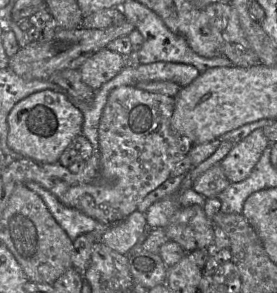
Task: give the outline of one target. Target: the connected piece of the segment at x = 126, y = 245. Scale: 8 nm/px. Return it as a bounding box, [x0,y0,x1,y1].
[101,209,148,255]

